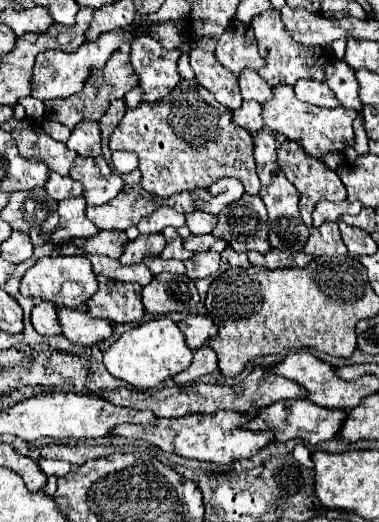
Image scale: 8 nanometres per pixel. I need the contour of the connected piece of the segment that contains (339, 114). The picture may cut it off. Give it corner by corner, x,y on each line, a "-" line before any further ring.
275,85
273,97
263,103
263,121
265,125
285,135
291,141
297,141
305,153
311,157
323,157
331,151
345,151
345,147
353,147
353,117
357,117
357,111
335,107
335,109
321,109
309,103
303,103
295,97
291,85

